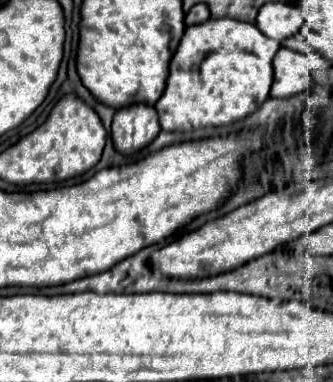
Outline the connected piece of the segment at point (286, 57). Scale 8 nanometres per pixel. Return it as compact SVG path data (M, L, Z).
M281 48L273 60L273 70L275 70L275 82L271 88L273 98L289 98L309 90L311 86L311 74L301 52Z

